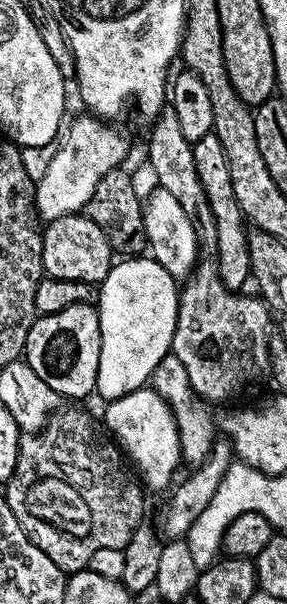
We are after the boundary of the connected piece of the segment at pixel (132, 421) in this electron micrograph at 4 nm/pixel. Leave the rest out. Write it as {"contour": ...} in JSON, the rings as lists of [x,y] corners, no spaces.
{"contour":[[[144,385],[137,391],[110,400],[106,407],[107,412],[104,413],[102,422],[124,456],[133,464],[142,482],[155,491],[166,492],[172,486],[171,478],[174,477],[175,470],[181,467],[178,425],[175,424],[169,404],[150,386]]]}

